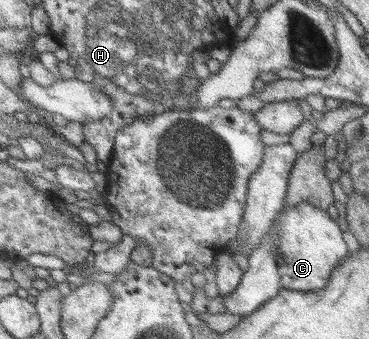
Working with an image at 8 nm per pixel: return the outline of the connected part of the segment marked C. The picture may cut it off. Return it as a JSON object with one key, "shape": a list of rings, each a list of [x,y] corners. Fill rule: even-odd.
{"shape":[[[300,202],[294,208],[287,208],[274,218],[268,232],[273,238],[273,249],[277,254],[277,271],[284,289],[298,292],[320,290],[328,282],[332,269],[340,264],[349,252],[342,239],[341,230],[328,217],[326,210],[318,210],[307,202]]]}

